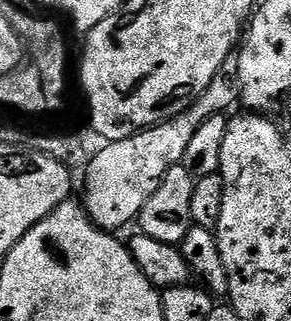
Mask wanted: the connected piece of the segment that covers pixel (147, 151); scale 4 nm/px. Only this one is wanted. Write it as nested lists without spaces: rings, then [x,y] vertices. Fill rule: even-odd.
[[[232,55],[226,59],[224,66],[212,78],[208,90],[187,112],[182,112],[176,118],[164,120],[152,128],[146,128],[134,136],[123,140],[111,140],[105,149],[92,159],[90,165],[85,168],[86,177],[86,200],[84,207],[86,215],[97,228],[104,228],[114,234],[125,224],[133,225],[142,212],[144,202],[156,194],[164,174],[172,170],[182,162],[184,150],[188,150],[188,141],[192,134],[208,118],[229,113],[229,108],[236,105],[242,99],[242,89],[238,83],[238,58]]]

